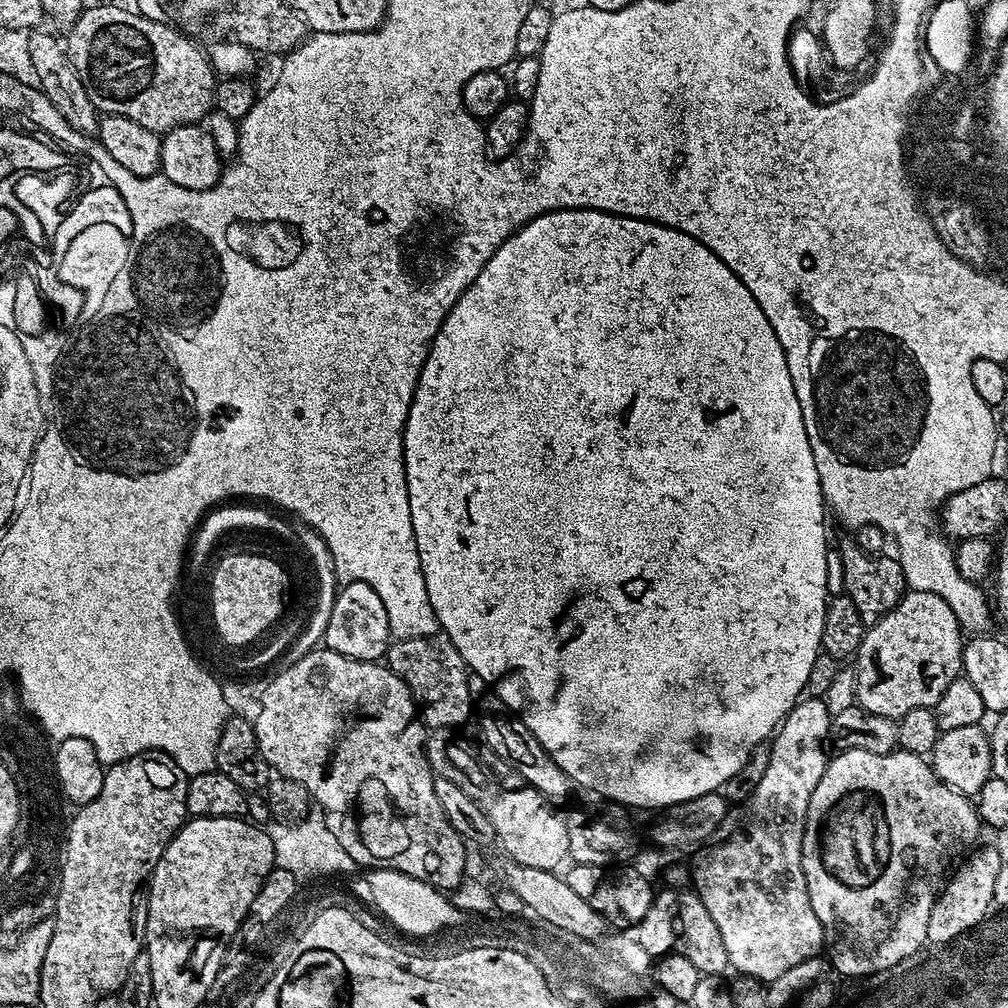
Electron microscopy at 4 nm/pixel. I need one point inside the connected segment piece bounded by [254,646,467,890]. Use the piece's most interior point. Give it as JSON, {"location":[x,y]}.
{"location":[343,727]}

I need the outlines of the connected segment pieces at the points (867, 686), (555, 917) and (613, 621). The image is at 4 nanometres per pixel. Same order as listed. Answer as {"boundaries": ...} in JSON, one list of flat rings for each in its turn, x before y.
{"boundaries":[[[905,591,898,606,865,631,854,657,856,703,870,714,893,718,915,708,935,709,946,686,961,675,965,643,954,610,938,594]],[[511,862,505,865,504,880,508,883,509,890,529,908,527,911,531,915,554,922,554,926,570,930,573,934,581,935,583,939,599,941,605,935,604,917,598,914,598,910,594,910,594,906,589,906,575,890,566,886,563,875,555,871,534,870,534,866,522,866]],[[557,208,555,212,542,214,519,228,509,240,498,246,496,253,482,266,474,282,468,284,468,289,445,314,438,334,432,339,404,423,404,465,410,498,410,522,414,526,422,578,426,578,426,594,430,594,430,606,434,606,436,611,440,631,446,633,450,642,454,642,465,664,489,684,491,691,508,711,516,713,522,722,526,722,530,734,542,742,550,758,558,762,573,785,581,784,605,796,613,805,627,806,632,810,672,810,690,802,690,798,720,792,726,781,742,770,742,762,750,758,750,750,765,743,779,728,784,715,805,695,810,670,816,656,822,652,822,622,826,618,829,598,826,556,830,543,828,532,824,529,826,505,822,486,818,482,818,466,814,466,814,450,810,450,810,442,806,438,802,406,798,406,798,394,786,366,786,354,782,350,782,342,778,342,778,334,774,334,774,326,770,326,766,314,762,314,762,306,754,302,754,294,746,290,738,274,734,274,734,270,730,270,730,266,726,266,718,254,702,246,702,242,690,238,690,234,682,234,682,230,667,228,649,220,615,216,589,208]]]}

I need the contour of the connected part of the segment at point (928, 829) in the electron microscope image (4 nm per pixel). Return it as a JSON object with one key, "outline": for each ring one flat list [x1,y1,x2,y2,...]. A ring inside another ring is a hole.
{"outline":[[840,750,828,761,822,774,822,782,814,786,814,794,810,794,810,806,806,810,806,822,802,834,802,874,806,874,806,890,810,894,810,906,814,906,814,914,818,914,818,922,822,922,826,956,833,969,844,976,861,978,876,976,892,966,904,963,904,960,916,955,920,940,928,938,926,925,930,922,930,910,938,895,940,875,949,871,948,863,963,848,971,849,976,835,982,829,982,821,977,805,958,790,946,786,937,778,936,771,925,757,909,752,894,751,886,754,870,754,870,750]]}

